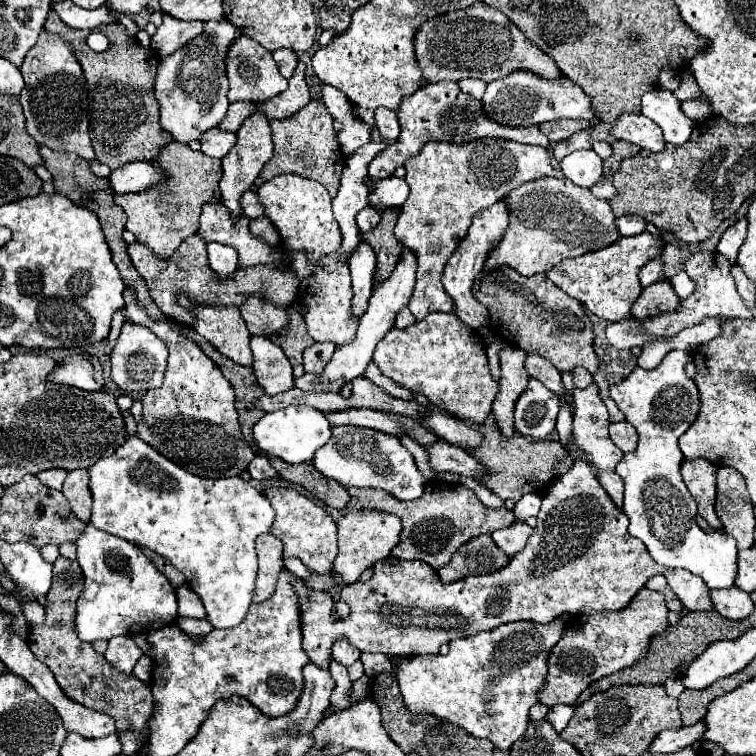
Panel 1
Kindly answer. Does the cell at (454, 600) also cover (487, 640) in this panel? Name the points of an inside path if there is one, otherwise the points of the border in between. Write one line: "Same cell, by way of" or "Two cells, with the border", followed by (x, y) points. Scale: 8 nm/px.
Two cells, with the border (450, 644), (454, 639), (471, 637), (482, 631), (491, 631), (497, 626), (506, 623), (531, 621), (532, 623), (546, 624), (560, 618)

